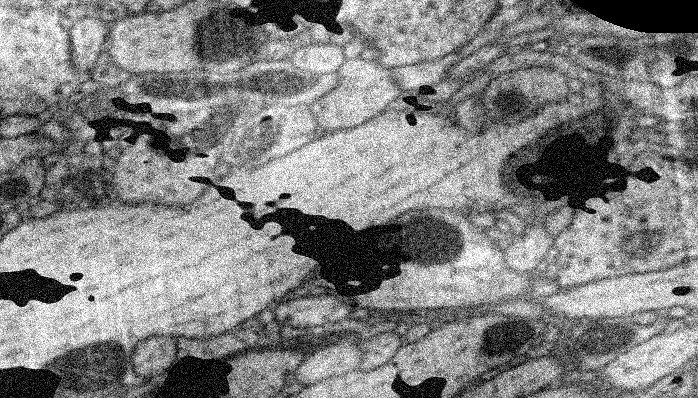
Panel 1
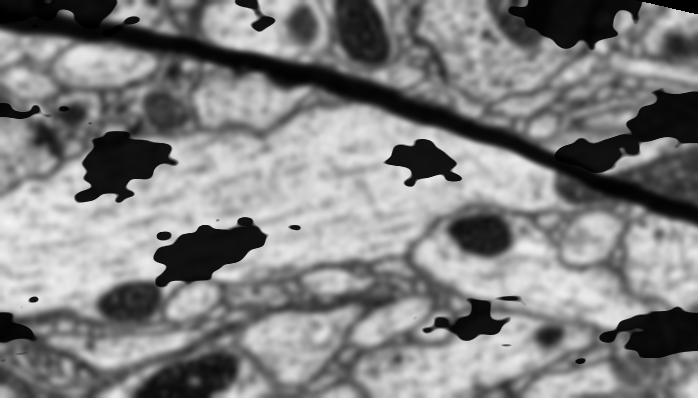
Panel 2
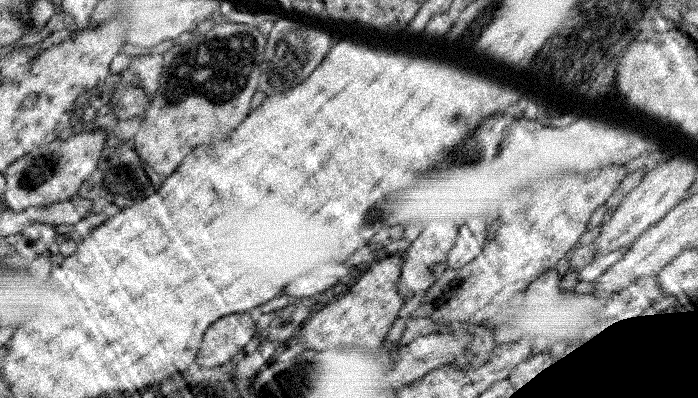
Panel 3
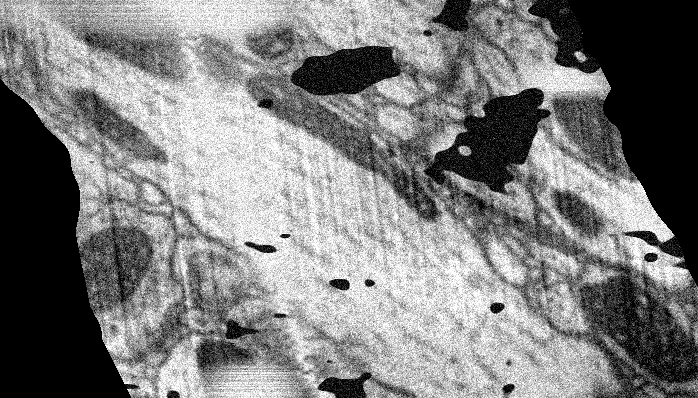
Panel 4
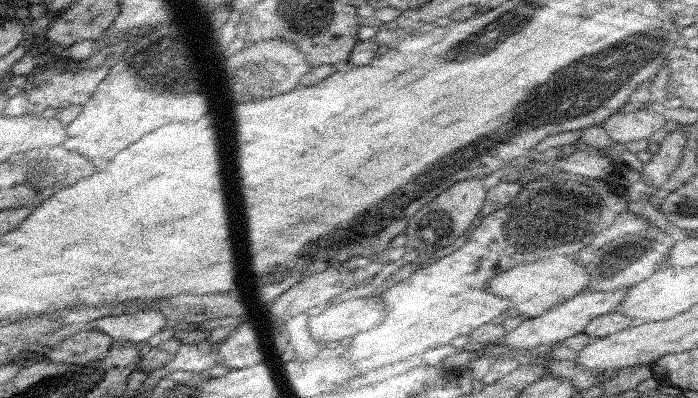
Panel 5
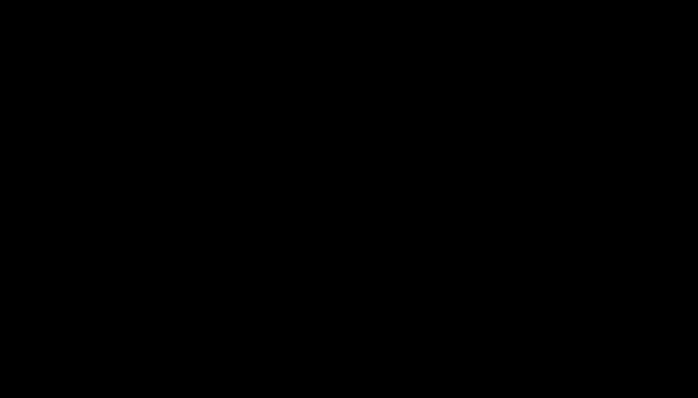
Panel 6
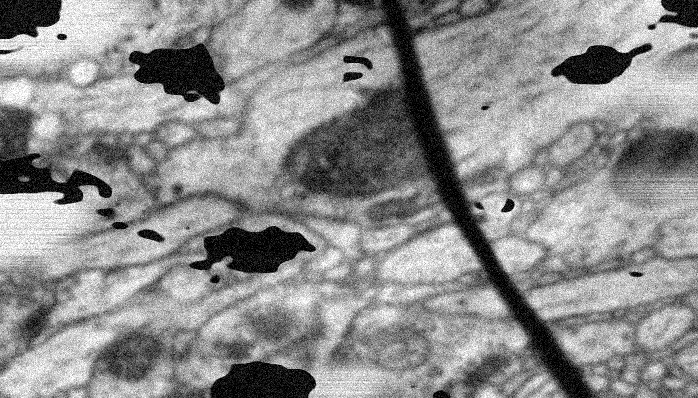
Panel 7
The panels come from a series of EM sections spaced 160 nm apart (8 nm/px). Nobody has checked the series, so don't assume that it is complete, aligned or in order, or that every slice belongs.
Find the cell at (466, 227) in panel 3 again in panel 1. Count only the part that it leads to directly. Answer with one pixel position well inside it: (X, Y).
(382, 349)

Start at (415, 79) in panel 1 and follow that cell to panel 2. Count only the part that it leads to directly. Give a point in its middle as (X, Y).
(525, 107)

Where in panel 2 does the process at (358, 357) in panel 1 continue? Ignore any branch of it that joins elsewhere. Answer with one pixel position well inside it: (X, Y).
(381, 326)

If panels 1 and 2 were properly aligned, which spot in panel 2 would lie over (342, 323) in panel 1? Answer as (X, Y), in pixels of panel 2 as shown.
(386, 299)

